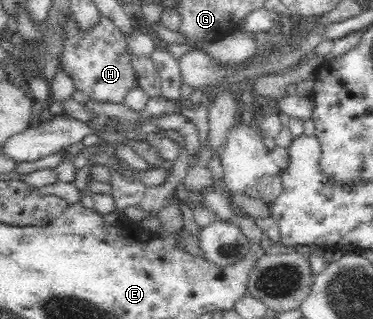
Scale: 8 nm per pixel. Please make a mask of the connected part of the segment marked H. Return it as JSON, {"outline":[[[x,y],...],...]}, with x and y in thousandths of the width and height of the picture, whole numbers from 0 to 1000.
{"outline":[[[273,50],[239,97],[214,103],[204,66],[188,53],[174,69],[169,116],[164,216],[193,241],[201,282],[225,288],[252,317],[316,326],[332,320],[346,282],[373,273],[365,223],[338,160],[338,122],[324,91],[300,72],[300,60]]]}

